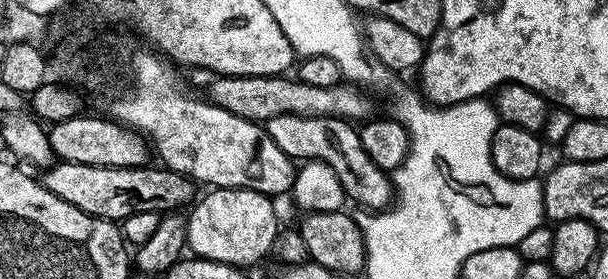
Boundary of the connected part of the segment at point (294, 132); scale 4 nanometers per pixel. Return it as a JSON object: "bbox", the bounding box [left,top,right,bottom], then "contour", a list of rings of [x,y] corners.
{"bbox":[266,115,394,211],"contour":[[[278,115],[266,122],[268,133],[282,147],[287,157],[304,161],[326,162],[338,175],[349,202],[357,201],[368,211],[389,208],[394,201],[394,186],[391,176],[362,147],[360,130],[351,121],[340,117],[303,117],[302,115]]]}

